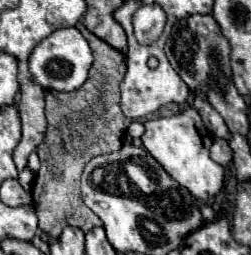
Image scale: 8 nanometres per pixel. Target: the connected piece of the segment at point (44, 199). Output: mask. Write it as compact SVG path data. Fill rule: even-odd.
M79 21L75 25L81 35L85 35L91 53L95 57L89 79L71 93L45 91L45 115L47 115L47 135L37 147L41 169L37 171L33 183L33 207L39 217L41 231L61 231L65 225L75 227L101 227L101 219L85 207L79 193L79 177L89 163L89 159L121 149L121 137L129 123L135 121L123 115L119 107L119 85L125 77L127 61L125 53L109 47L109 43L97 39L85 25ZM103 143L103 147L101 147Z

